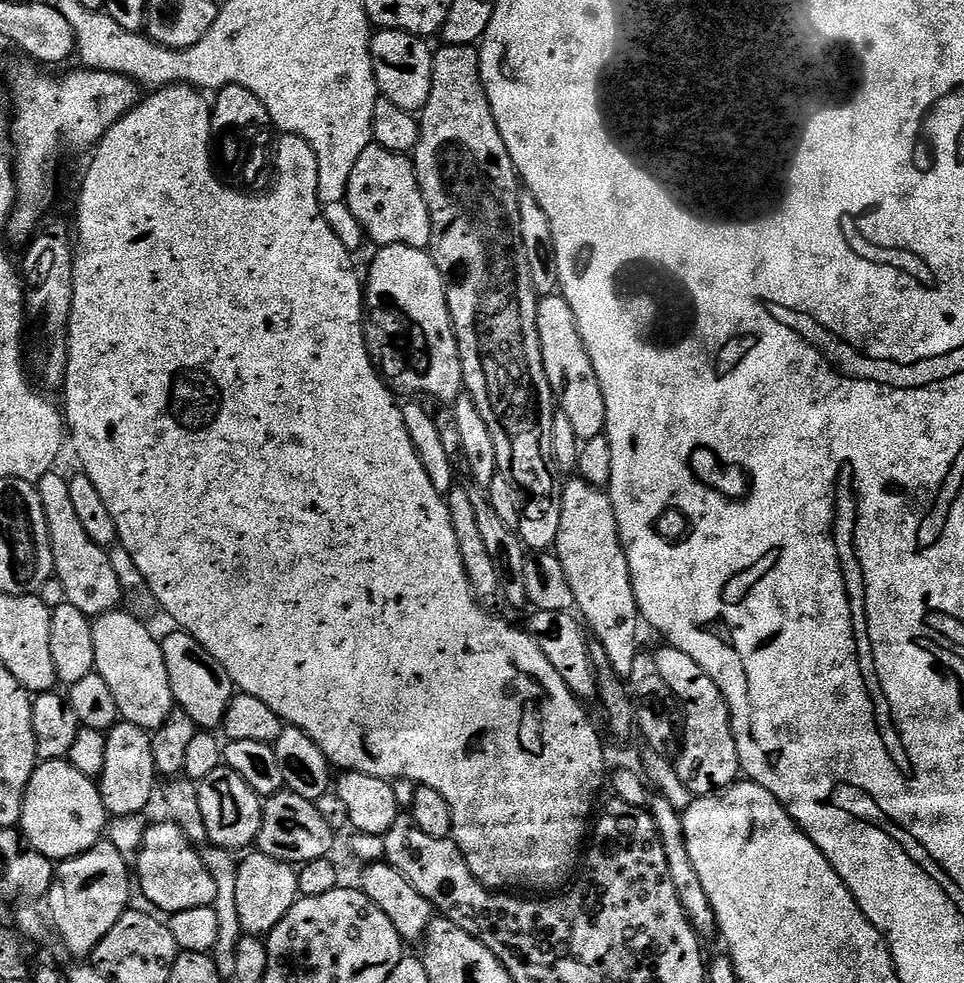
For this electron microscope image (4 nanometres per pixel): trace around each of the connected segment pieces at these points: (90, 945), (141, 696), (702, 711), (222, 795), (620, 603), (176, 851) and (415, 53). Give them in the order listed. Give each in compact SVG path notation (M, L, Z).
M107 842L95 844L89 852L55 865L52 885L46 897L46 912L65 950L76 956L72 958L91 957L98 942L102 942L102 938L114 930L114 922L129 911L128 899L132 892L134 896L134 880L130 875L129 863L114 845Z
M127 610L107 612L92 620L92 633L94 634L94 662L95 672L106 681L114 693L114 702L118 702L120 720L138 726L145 730L155 730L170 718L174 710L172 691L170 690L170 678L166 674L166 662L162 658L160 640L152 637L149 625L145 621L132 615Z
M663 646L656 652L655 675L670 686L677 701L682 705L682 730L684 741L679 741L678 755L674 765L678 778L692 792L693 797L719 794L741 779L738 746L734 746L734 734L730 722L730 710L726 698L712 679L690 658L690 654L682 654L682 650L671 646Z
M226 766L214 770L214 774L199 781L198 785L198 806L202 808L202 822L206 824L209 841L215 847L229 850L247 849L255 845L264 817L261 796L250 790L250 786L246 786L246 782L242 782L242 778L238 778L238 774Z
M579 478L563 481L554 553L570 582L575 611L582 617L591 639L606 650L610 665L617 674L628 678L636 668L636 655L640 652L636 635L642 629L642 617L634 598L618 518L614 514L612 499L604 488L596 488Z
M171 822L149 823L144 829L140 851L135 853L135 860L134 876L138 881L139 895L141 892L153 904L153 909L161 908L156 910L171 914L178 910L198 910L198 906L211 908L215 905L214 878L210 878L210 870L206 870L203 855L178 825Z
M393 28L379 29L372 37L372 65L379 95L402 110L419 113L432 89L432 53L427 39Z

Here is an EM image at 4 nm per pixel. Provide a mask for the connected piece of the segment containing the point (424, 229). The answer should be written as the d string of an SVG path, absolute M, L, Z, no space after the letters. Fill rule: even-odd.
M375 142L369 144L366 150L362 150L362 158L354 162L354 174L350 174L346 203L354 218L358 218L365 237L371 243L373 240L376 246L405 244L411 248L428 248L432 237L430 210L426 210L426 198L422 198L422 190L418 186L416 165L407 155L386 150Z

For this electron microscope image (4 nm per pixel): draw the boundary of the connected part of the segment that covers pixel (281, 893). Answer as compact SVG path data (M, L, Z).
M259 850L249 851L248 854L249 856L245 860L241 859L238 864L238 918L241 929L247 935L264 938L274 930L274 926L278 926L278 922L282 922L282 918L286 918L286 914L300 899L300 878L293 865L278 858L270 858Z

